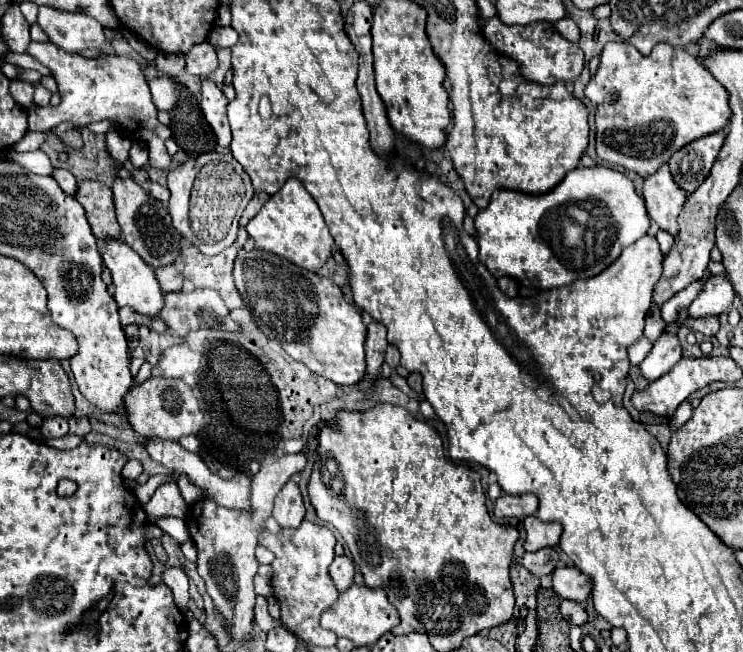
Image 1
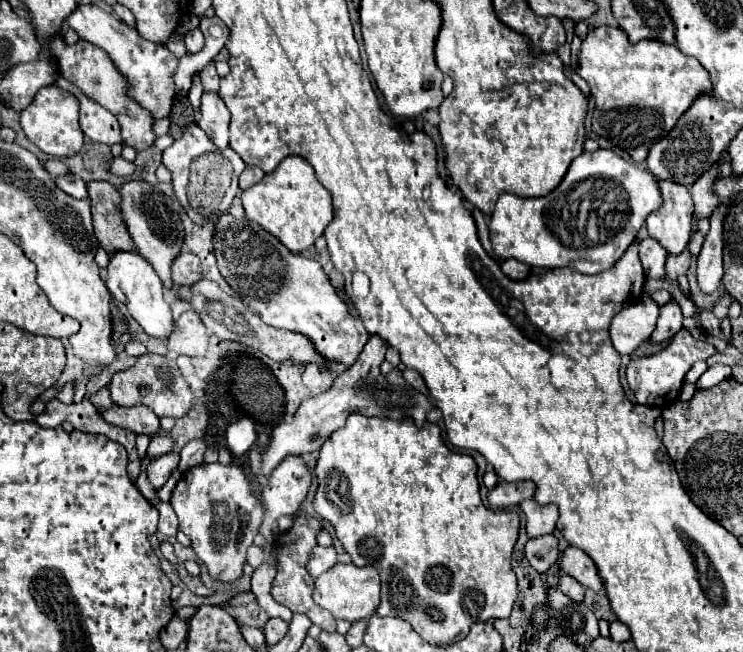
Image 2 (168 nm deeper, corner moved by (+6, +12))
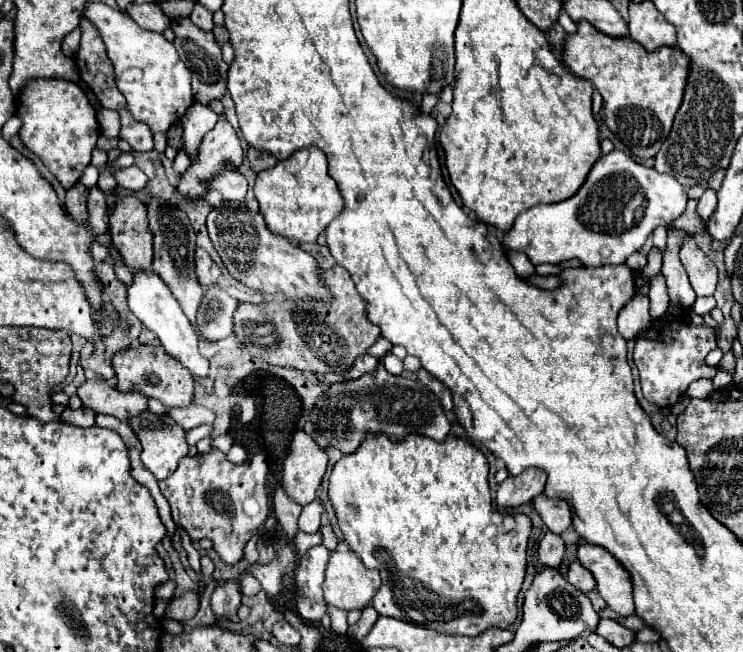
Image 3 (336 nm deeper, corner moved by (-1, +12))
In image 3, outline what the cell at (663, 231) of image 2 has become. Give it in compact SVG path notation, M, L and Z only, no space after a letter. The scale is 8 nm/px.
M686 236L678 256L688 272L688 278L696 296L712 296L718 282L716 264L696 246L694 236Z

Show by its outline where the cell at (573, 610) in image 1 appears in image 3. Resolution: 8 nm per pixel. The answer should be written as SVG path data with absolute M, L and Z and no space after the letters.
M574 560L574 562L570 564L570 570L568 570L566 578L568 578L568 582L570 582L572 586L576 586L576 588L578 588L580 592L584 592L584 594L588 594L590 590L596 588L594 576L592 576L586 568L582 568L582 564L578 564L578 560Z

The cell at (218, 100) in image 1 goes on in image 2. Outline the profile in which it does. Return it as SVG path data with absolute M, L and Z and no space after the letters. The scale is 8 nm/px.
M205 92L201 98L199 114L201 114L199 126L205 130L209 140L217 148L227 148L229 146L229 112L223 100L215 92Z

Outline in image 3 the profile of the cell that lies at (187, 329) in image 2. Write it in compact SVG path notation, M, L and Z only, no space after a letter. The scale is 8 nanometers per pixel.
M208 290L202 298L196 316L196 330L210 342L218 342L232 334L232 312L238 306L234 298L230 298L222 290Z

